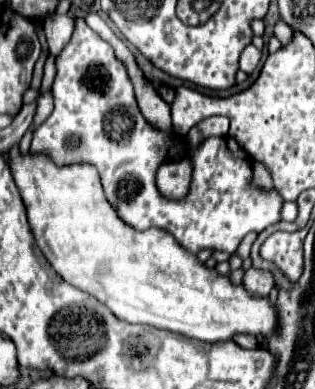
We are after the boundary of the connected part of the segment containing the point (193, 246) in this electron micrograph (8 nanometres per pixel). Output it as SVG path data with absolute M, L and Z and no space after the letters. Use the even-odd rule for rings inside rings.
M84 18L74 20L74 34L68 42L68 46L56 56L56 78L52 84L52 96L54 96L54 110L48 116L48 120L34 132L30 154L44 154L58 166L70 166L70 164L92 164L98 168L104 194L116 214L130 224L136 230L148 230L148 228L160 228L168 230L180 246L184 246L188 252L198 254L200 250L222 250L228 254L234 254L240 240L248 232L262 232L270 224L276 224L280 220L280 206L282 198L278 192L262 194L250 186L252 178L252 166L250 156L244 152L244 148L236 140L228 138L210 138L200 144L200 148L194 152L194 174L192 174L192 188L190 194L184 200L166 200L160 196L154 184L154 176L158 166L164 160L174 160L178 156L186 156L188 144L186 138L180 134L164 134L158 128L154 128L140 112L134 96L134 86L128 76L128 70L122 60L116 58L114 48L104 42L94 30L88 28ZM66 136L78 136L80 146L74 150L68 150L64 146Z

